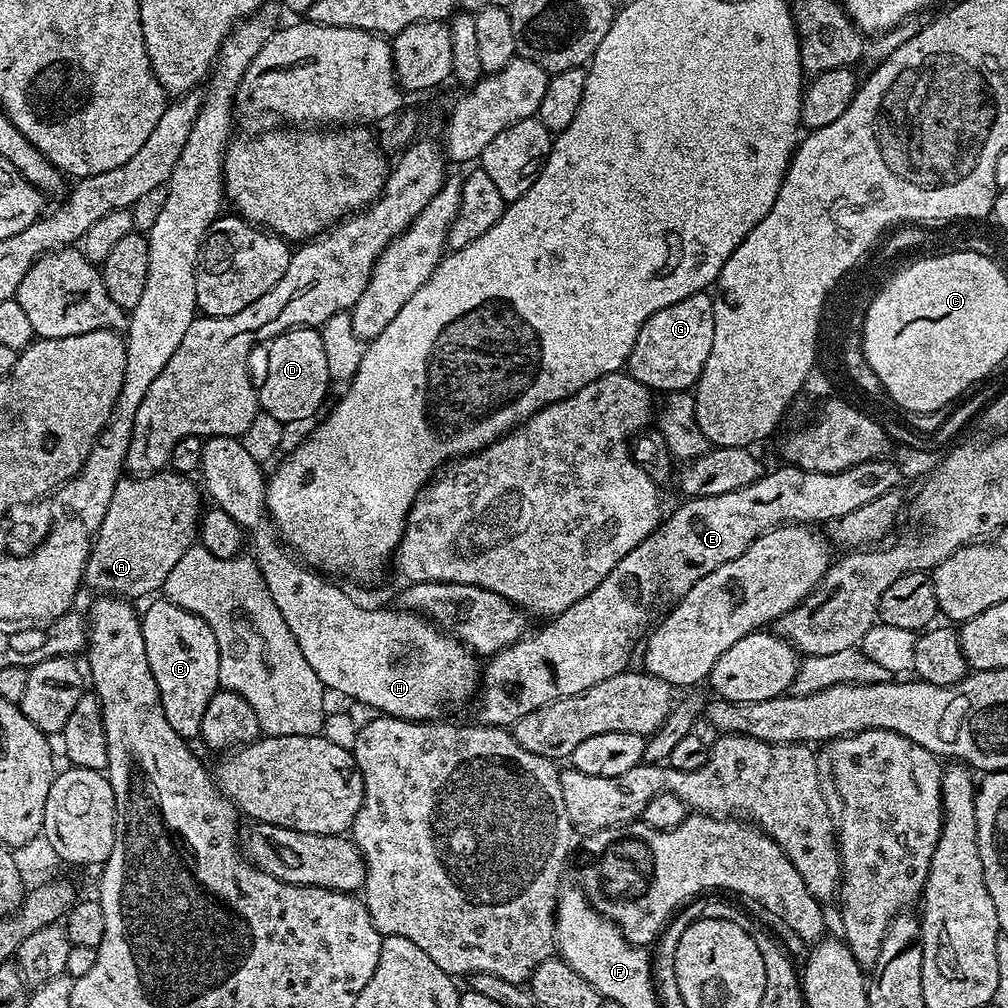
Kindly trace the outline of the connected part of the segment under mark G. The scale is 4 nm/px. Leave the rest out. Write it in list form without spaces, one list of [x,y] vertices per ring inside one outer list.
[[[707,291],[695,292],[690,298],[682,298],[682,302],[674,302],[674,306],[650,314],[642,330],[638,330],[634,350],[630,350],[626,365],[628,375],[656,394],[695,389],[706,358],[710,358],[710,346],[714,346],[713,297],[708,295]]]

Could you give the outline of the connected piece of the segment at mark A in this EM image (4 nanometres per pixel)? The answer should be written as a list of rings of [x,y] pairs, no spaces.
[[[161,470],[150,476],[132,474],[118,482],[86,562],[83,583],[89,584],[93,593],[136,602],[139,596],[151,597],[163,589],[178,558],[197,539],[202,519],[201,489],[188,480],[179,472]]]

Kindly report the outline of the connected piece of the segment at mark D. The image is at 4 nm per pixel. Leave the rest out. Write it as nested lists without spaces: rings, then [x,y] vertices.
[[[292,328],[275,336],[267,345],[268,365],[264,368],[264,381],[258,384],[258,404],[270,418],[278,418],[285,426],[299,420],[308,420],[324,404],[330,381],[326,370],[326,349],[314,328]]]

